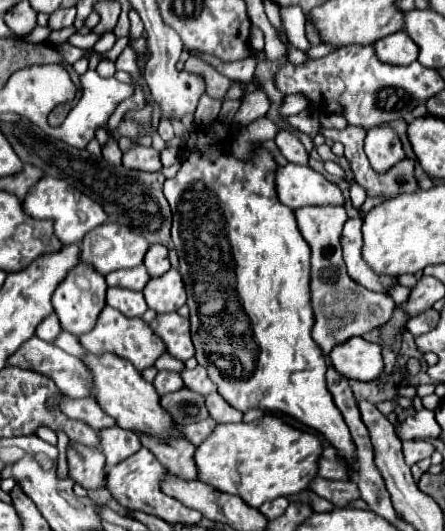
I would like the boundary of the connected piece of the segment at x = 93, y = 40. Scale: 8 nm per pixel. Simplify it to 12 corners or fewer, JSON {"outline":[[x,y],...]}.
{"outline":[[76,33],[70,37],[71,45],[92,49],[102,35]]}

